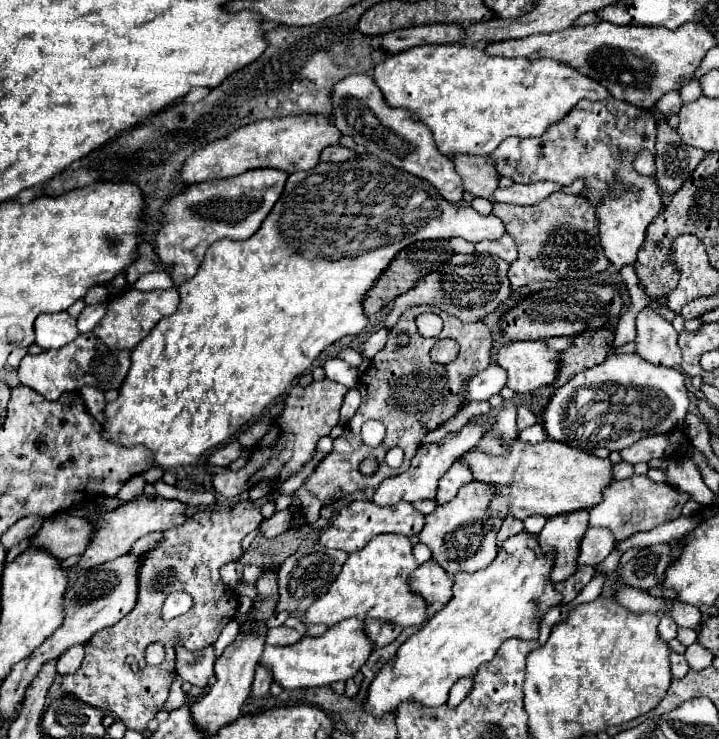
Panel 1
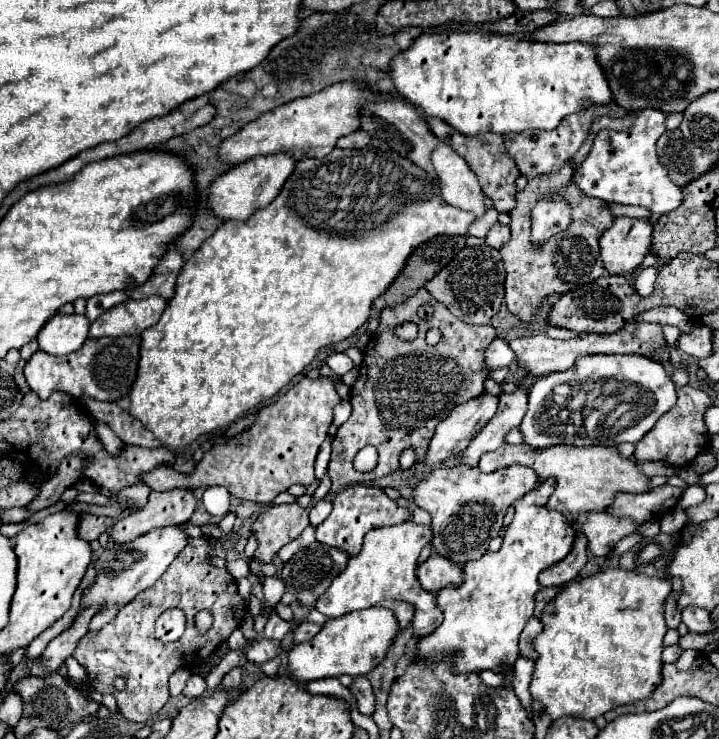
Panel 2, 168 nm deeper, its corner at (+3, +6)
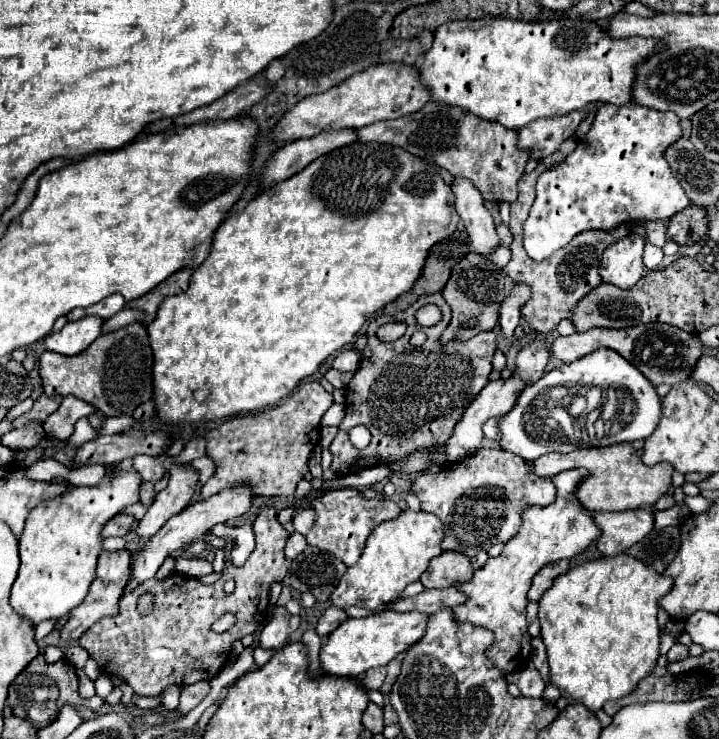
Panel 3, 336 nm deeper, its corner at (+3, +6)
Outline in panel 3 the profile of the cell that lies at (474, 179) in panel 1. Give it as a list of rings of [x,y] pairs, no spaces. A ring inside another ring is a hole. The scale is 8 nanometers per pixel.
[[[428,101],[420,111],[412,115],[378,121],[358,129],[356,133],[358,141],[362,143],[390,143],[404,147],[416,157],[436,161],[452,175],[470,179],[480,189],[484,199],[494,203],[514,203],[518,197],[516,183],[524,173],[528,153],[516,149],[516,135],[518,131],[506,129],[504,125],[482,121],[480,117],[470,117],[470,113],[462,113],[462,109],[450,109],[450,105],[438,105],[434,101]]]

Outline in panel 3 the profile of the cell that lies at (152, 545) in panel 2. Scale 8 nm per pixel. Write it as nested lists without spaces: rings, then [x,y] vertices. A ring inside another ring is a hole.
[[[224,489],[222,493],[216,493],[214,497],[206,499],[206,501],[196,501],[192,505],[188,505],[184,511],[180,511],[178,515],[170,517],[162,529],[150,537],[144,547],[132,557],[132,563],[130,563],[130,577],[136,579],[136,581],[148,581],[156,575],[156,571],[160,569],[160,565],[164,563],[166,557],[170,557],[172,553],[184,549],[186,545],[194,543],[194,541],[200,541],[214,525],[218,523],[226,523],[234,517],[240,517],[244,515],[252,505],[252,493],[250,489]]]

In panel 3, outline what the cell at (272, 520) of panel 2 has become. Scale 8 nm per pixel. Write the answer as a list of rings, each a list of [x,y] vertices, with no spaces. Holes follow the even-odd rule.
[[[264,507],[258,513],[254,521],[254,533],[256,549],[244,567],[238,569],[226,561],[222,577],[236,581],[234,593],[228,595],[224,591],[224,579],[214,585],[200,583],[196,577],[186,577],[182,573],[174,573],[166,579],[150,579],[140,583],[132,593],[124,595],[120,599],[118,615],[104,617],[102,621],[94,623],[78,639],[78,645],[90,653],[102,673],[128,681],[134,693],[142,697],[154,697],[168,685],[186,685],[190,681],[212,679],[224,667],[232,643],[254,633],[258,625],[264,623],[262,616],[267,614],[269,606],[269,596],[264,592],[270,593],[271,584],[282,582],[288,572],[284,554],[288,531],[278,521],[274,507]],[[142,591],[152,591],[156,595],[156,607],[148,619],[142,619],[136,611],[136,601]],[[224,613],[232,613],[236,617],[236,625],[226,633],[214,633],[212,623]]]

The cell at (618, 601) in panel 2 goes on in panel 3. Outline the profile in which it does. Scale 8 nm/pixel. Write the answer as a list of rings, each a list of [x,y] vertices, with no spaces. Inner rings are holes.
[[[620,553],[614,559],[582,563],[554,581],[540,599],[538,619],[542,627],[540,635],[548,653],[550,683],[560,689],[562,697],[570,703],[582,703],[596,713],[608,699],[620,699],[632,693],[638,683],[654,671],[660,657],[660,627],[656,621],[660,609],[658,601],[670,593],[672,585],[672,577],[656,573],[634,557],[630,559],[626,553]]]

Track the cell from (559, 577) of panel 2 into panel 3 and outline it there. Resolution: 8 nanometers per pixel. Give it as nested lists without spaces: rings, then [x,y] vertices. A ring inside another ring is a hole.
[[[562,559],[562,561],[550,563],[550,565],[546,565],[544,569],[540,569],[538,575],[534,575],[534,581],[532,581],[532,587],[530,587],[528,599],[540,601],[542,593],[554,583],[554,579],[556,579],[558,575],[562,575],[562,573],[568,573],[566,569],[570,569],[570,559]]]

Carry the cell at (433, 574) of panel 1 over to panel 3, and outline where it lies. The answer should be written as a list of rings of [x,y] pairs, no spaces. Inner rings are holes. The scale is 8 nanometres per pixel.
[[[444,551],[442,555],[430,561],[420,581],[426,589],[446,589],[456,583],[468,581],[472,573],[474,573],[474,567],[468,557],[462,557],[460,553],[454,553],[454,551]]]

